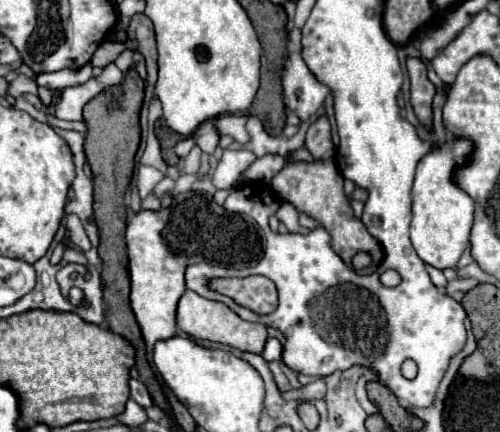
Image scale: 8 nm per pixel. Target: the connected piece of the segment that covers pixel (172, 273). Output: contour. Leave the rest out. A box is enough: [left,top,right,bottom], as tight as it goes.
[126,191,264,363]

